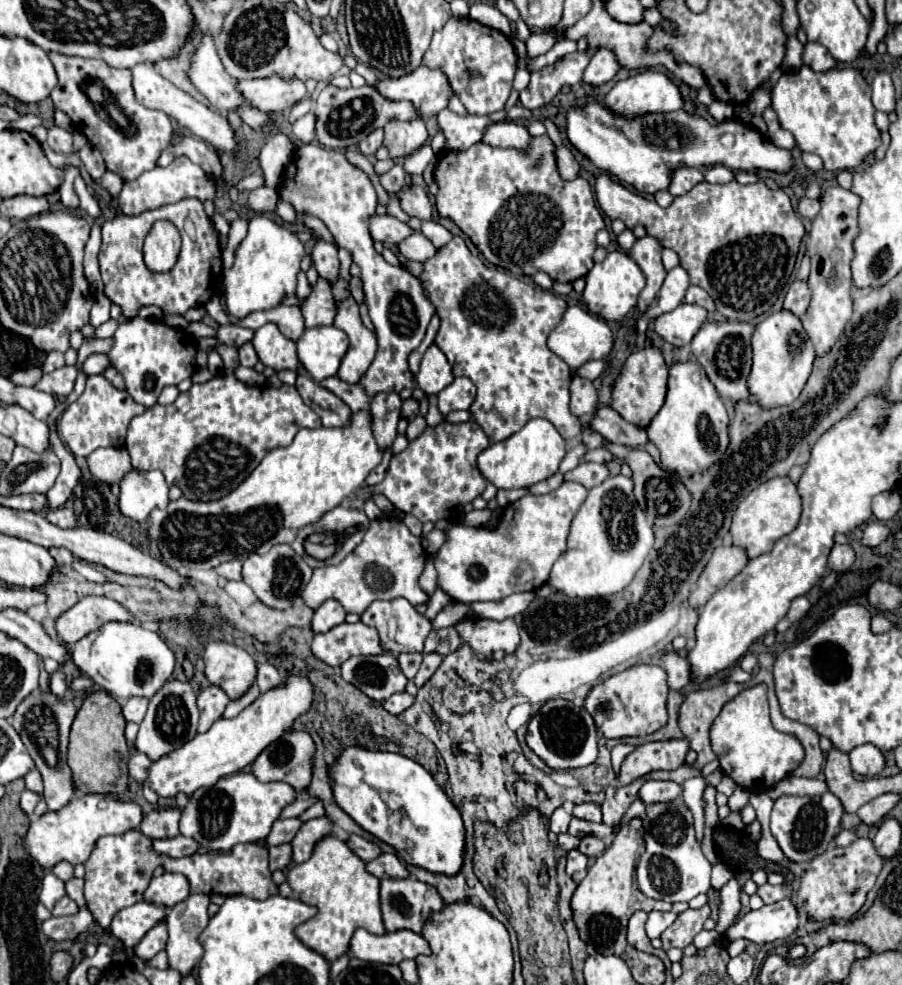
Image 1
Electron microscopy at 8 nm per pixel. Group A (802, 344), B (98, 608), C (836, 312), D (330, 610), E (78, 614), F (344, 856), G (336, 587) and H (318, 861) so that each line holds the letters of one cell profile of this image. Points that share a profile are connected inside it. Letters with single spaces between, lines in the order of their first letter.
A
B E
C
D
F H
G

